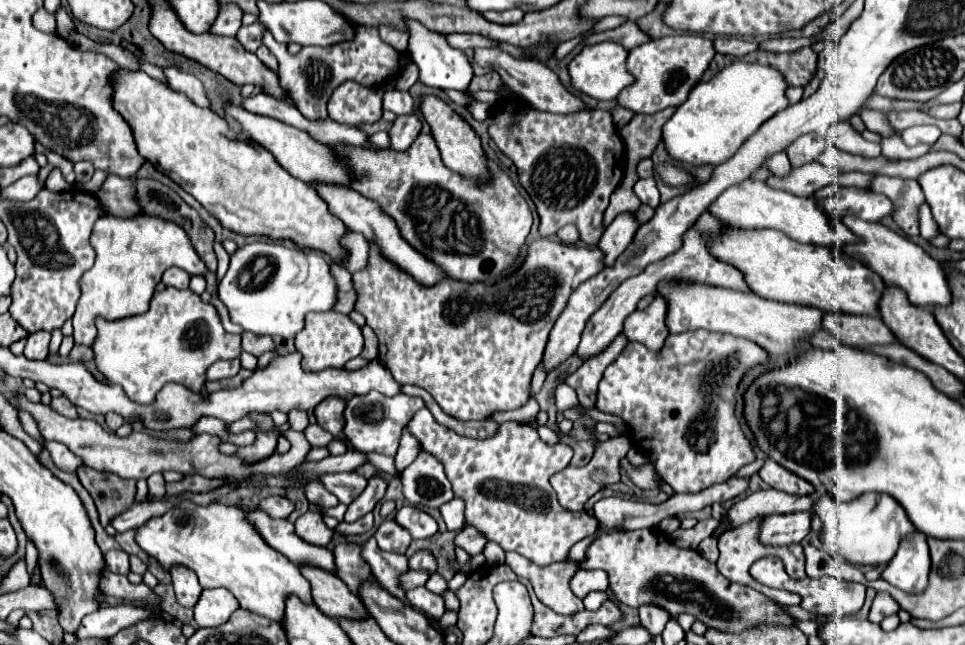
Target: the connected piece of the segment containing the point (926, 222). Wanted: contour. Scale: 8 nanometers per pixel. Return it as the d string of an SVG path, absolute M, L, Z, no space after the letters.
M924 203L924 205L920 207L920 235L930 241L930 239L934 239L938 233L940 233L940 231L938 231L938 225L936 225L936 221L934 221L934 217L932 217L932 213L930 213L930 209L928 209L928 205Z

